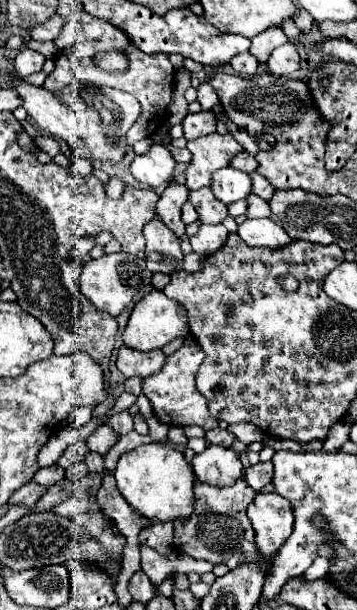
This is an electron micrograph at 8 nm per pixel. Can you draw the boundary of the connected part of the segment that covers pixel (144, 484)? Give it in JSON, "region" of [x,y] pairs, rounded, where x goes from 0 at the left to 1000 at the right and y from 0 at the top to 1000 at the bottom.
{"region":[[[401,728],[378,738],[345,741],[328,754],[322,787],[339,813],[367,826],[378,839],[434,856],[468,856],[490,849],[524,849],[541,839],[541,767],[518,754],[513,741],[473,728]]]}

